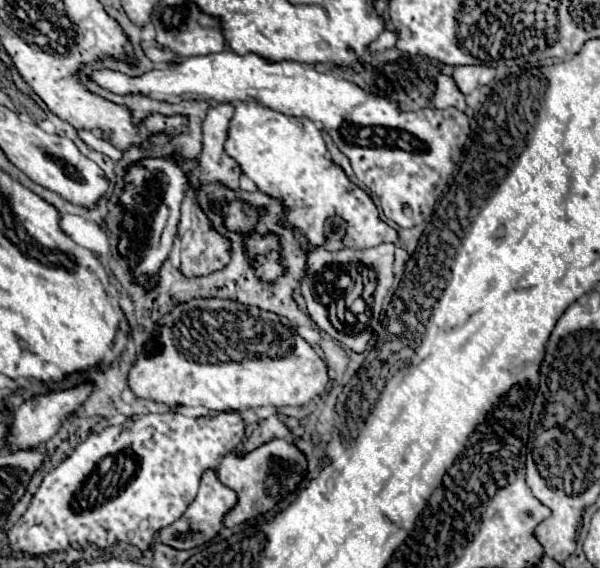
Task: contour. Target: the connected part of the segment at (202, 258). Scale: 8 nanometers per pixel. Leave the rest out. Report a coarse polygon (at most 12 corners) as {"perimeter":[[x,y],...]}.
{"perimeter":[[193,195],[191,227],[181,235],[185,277],[231,261],[223,237]]}

